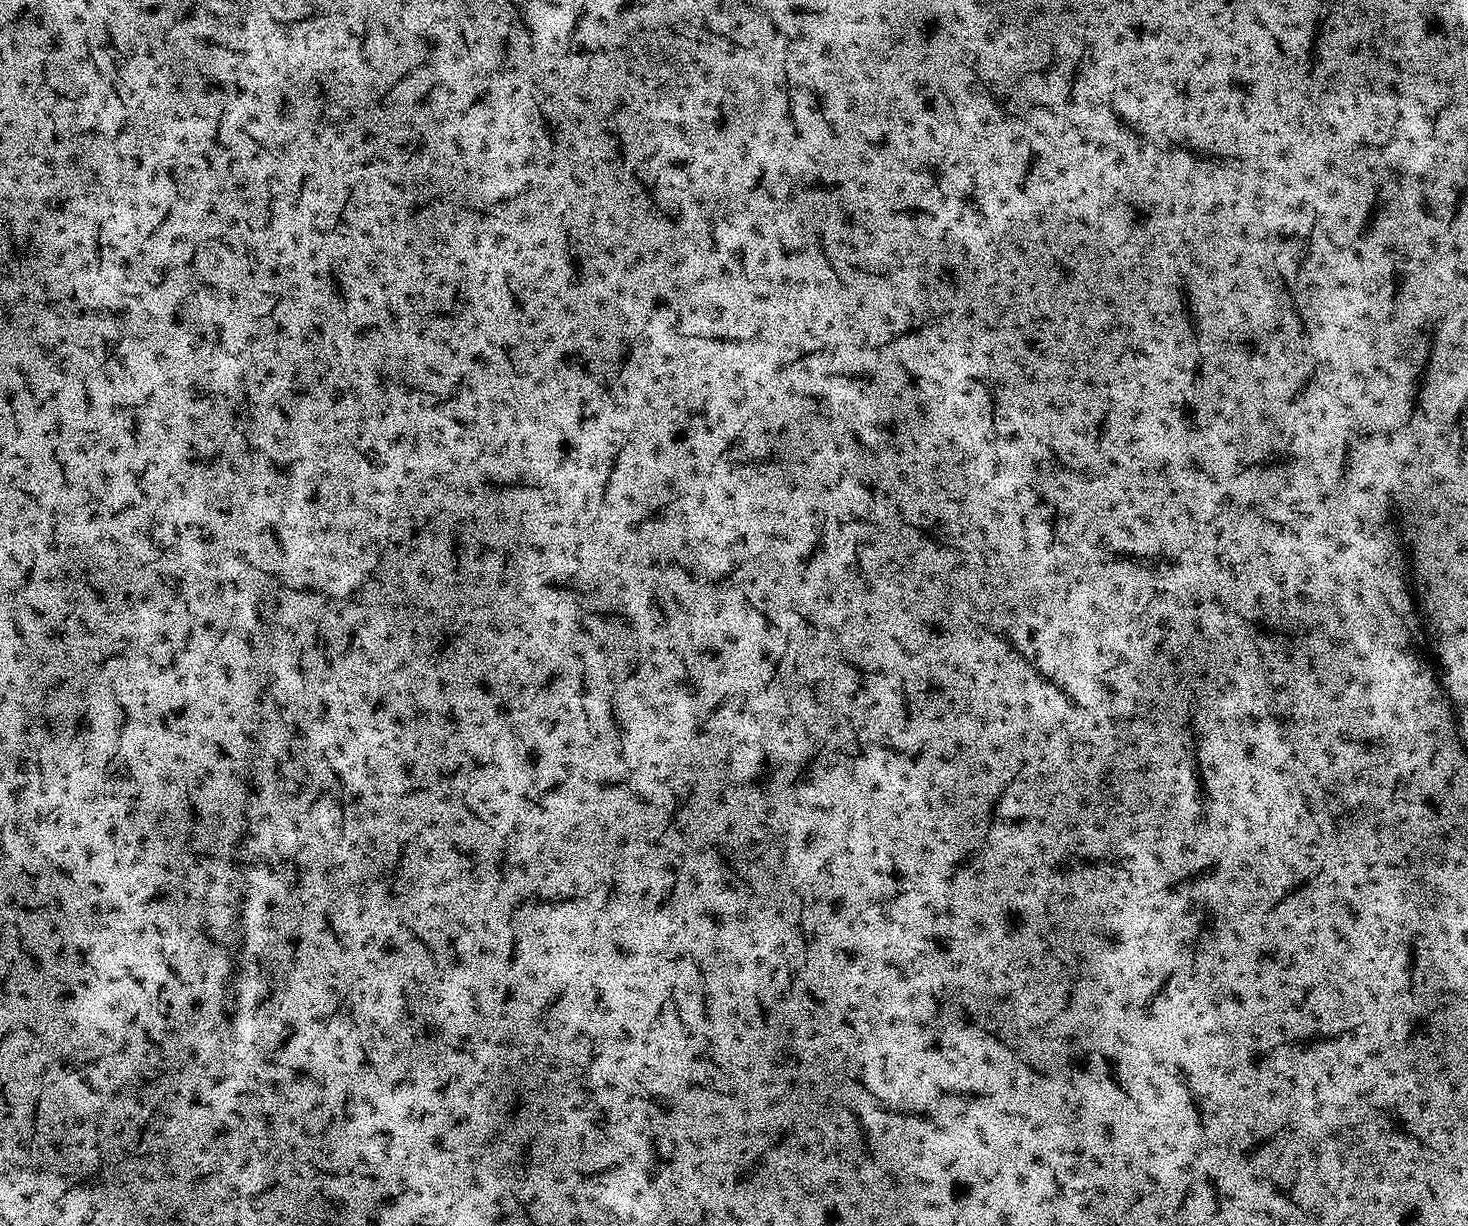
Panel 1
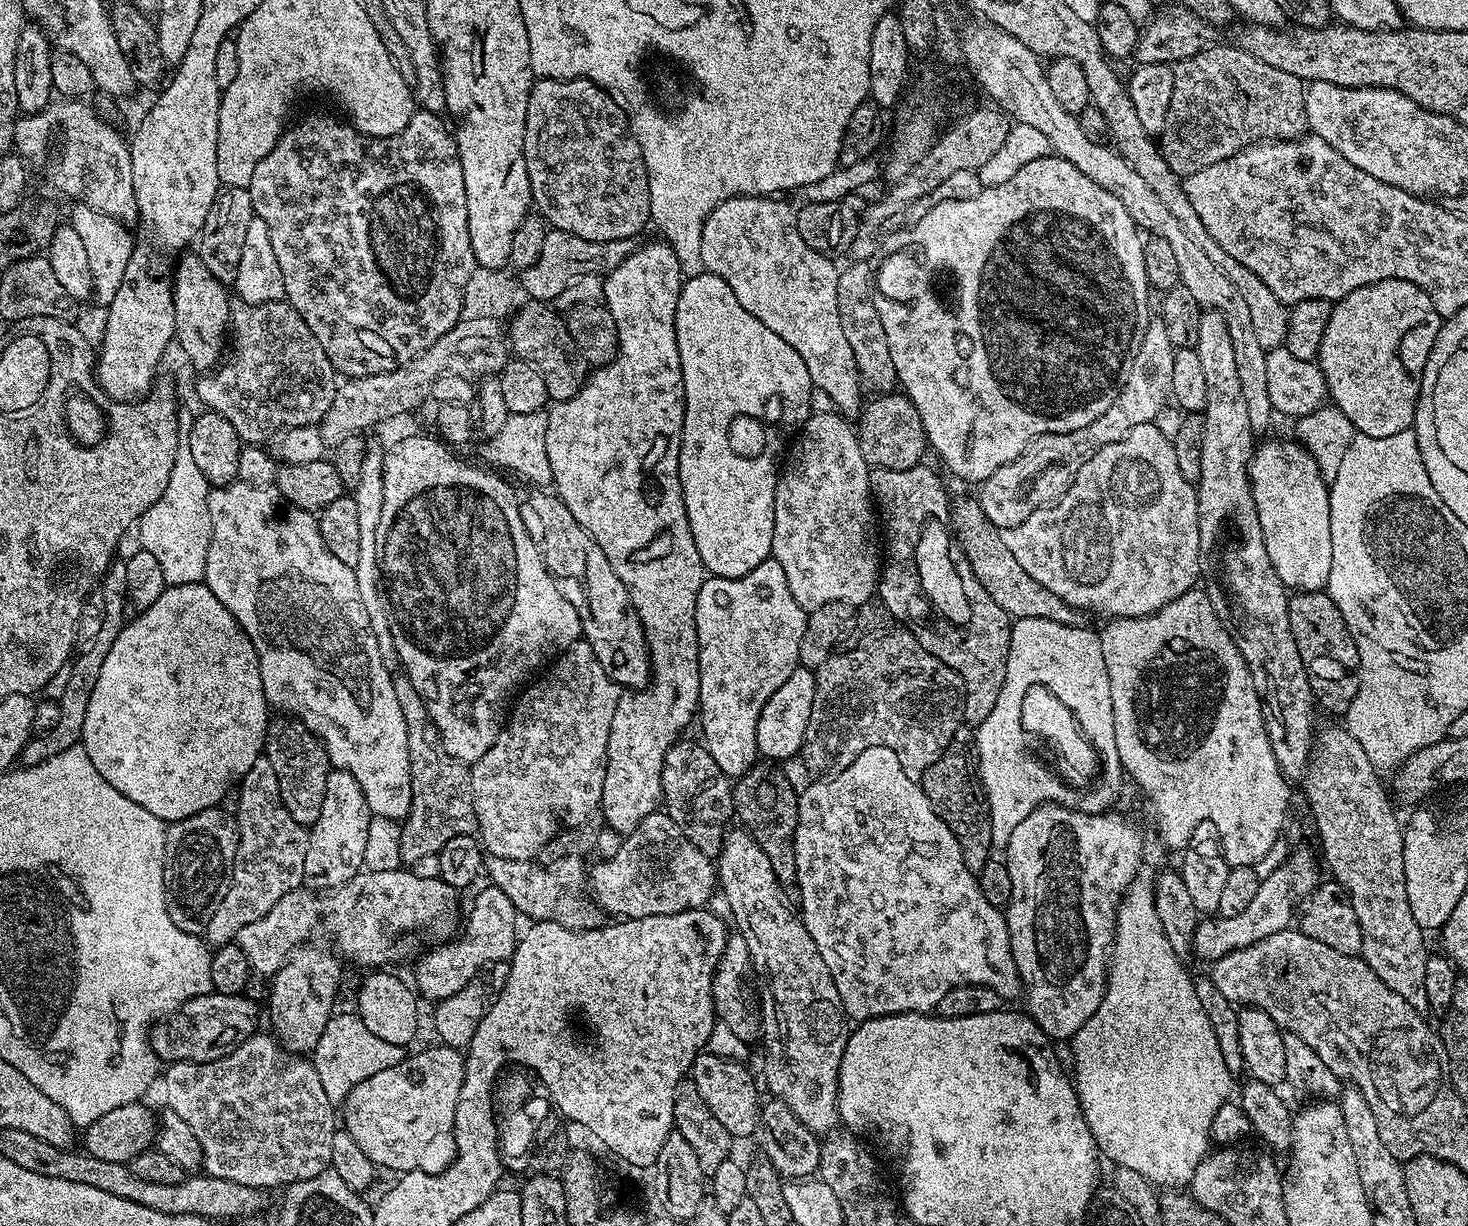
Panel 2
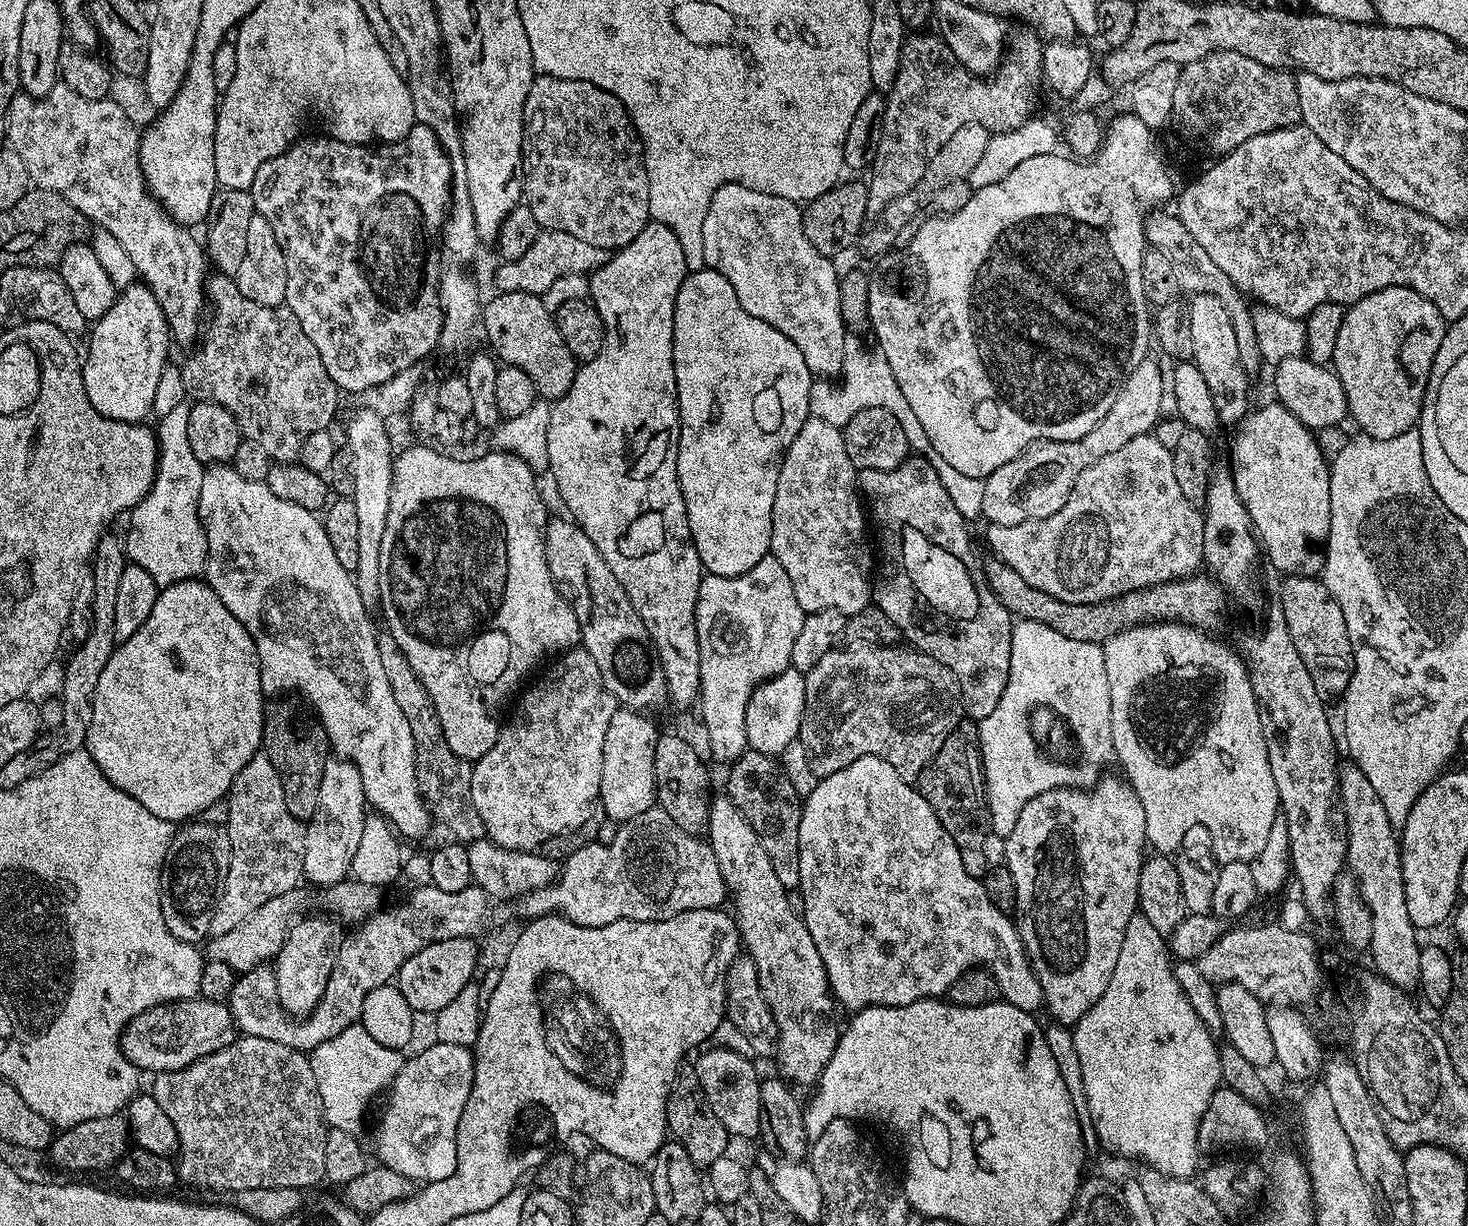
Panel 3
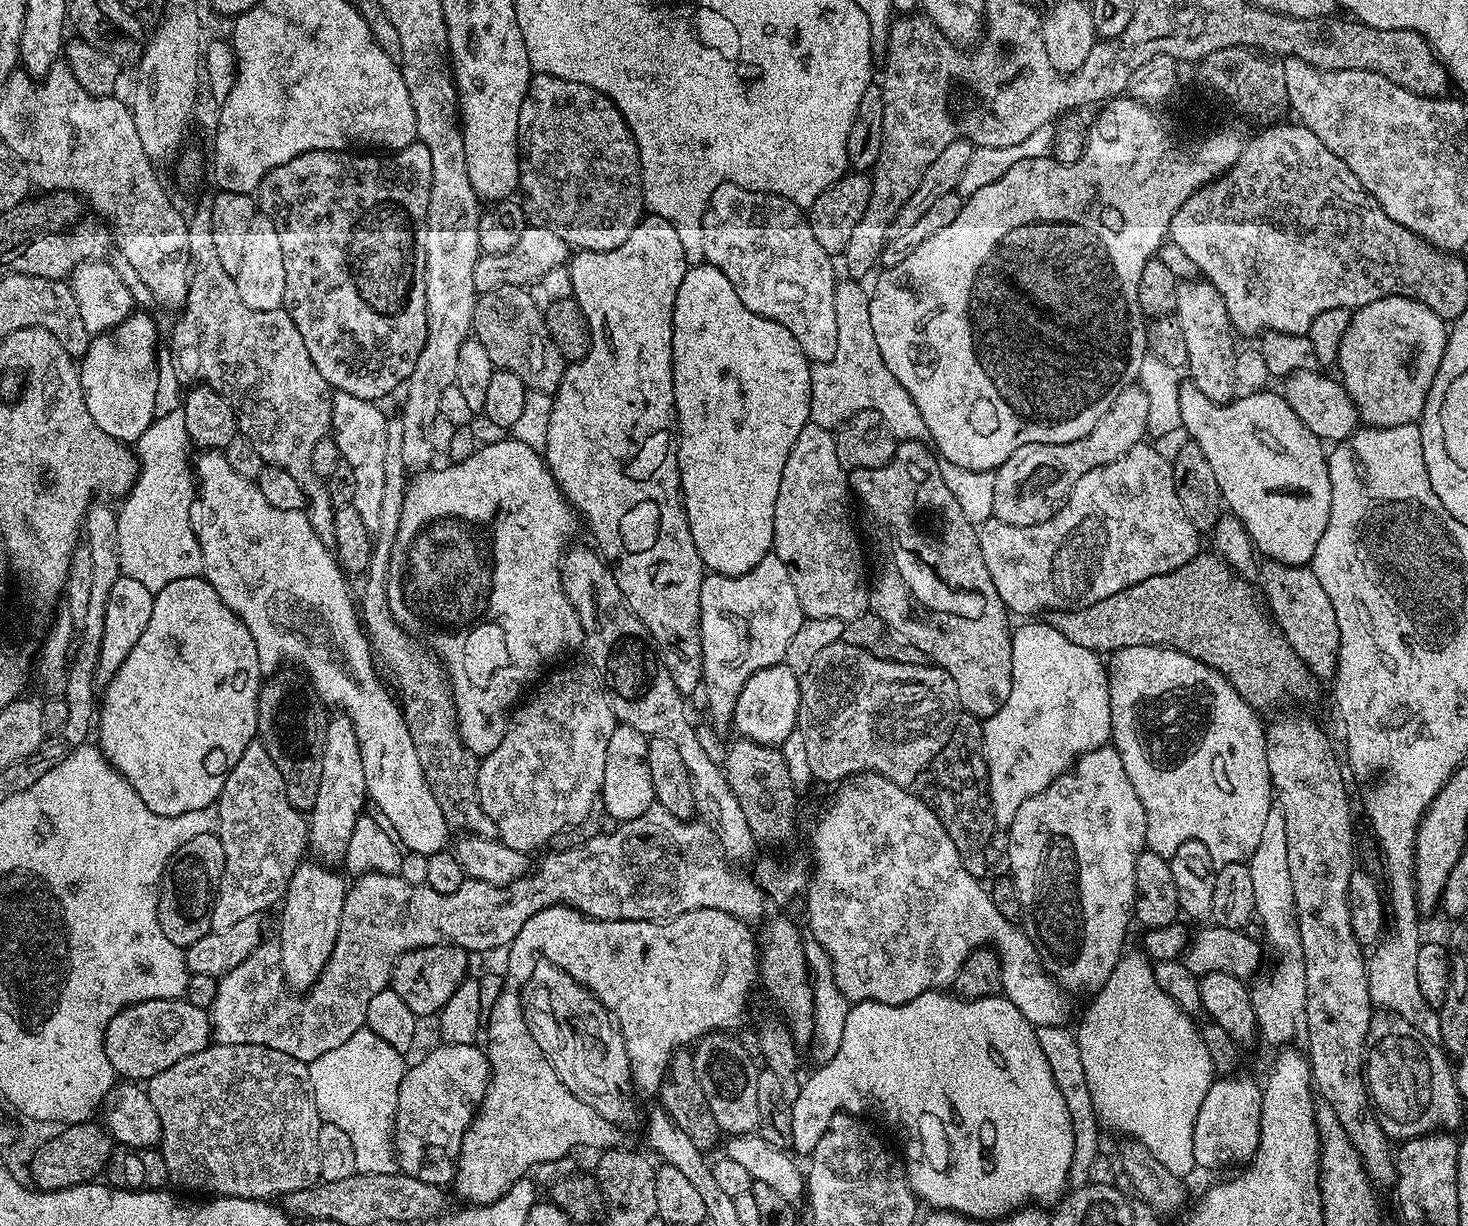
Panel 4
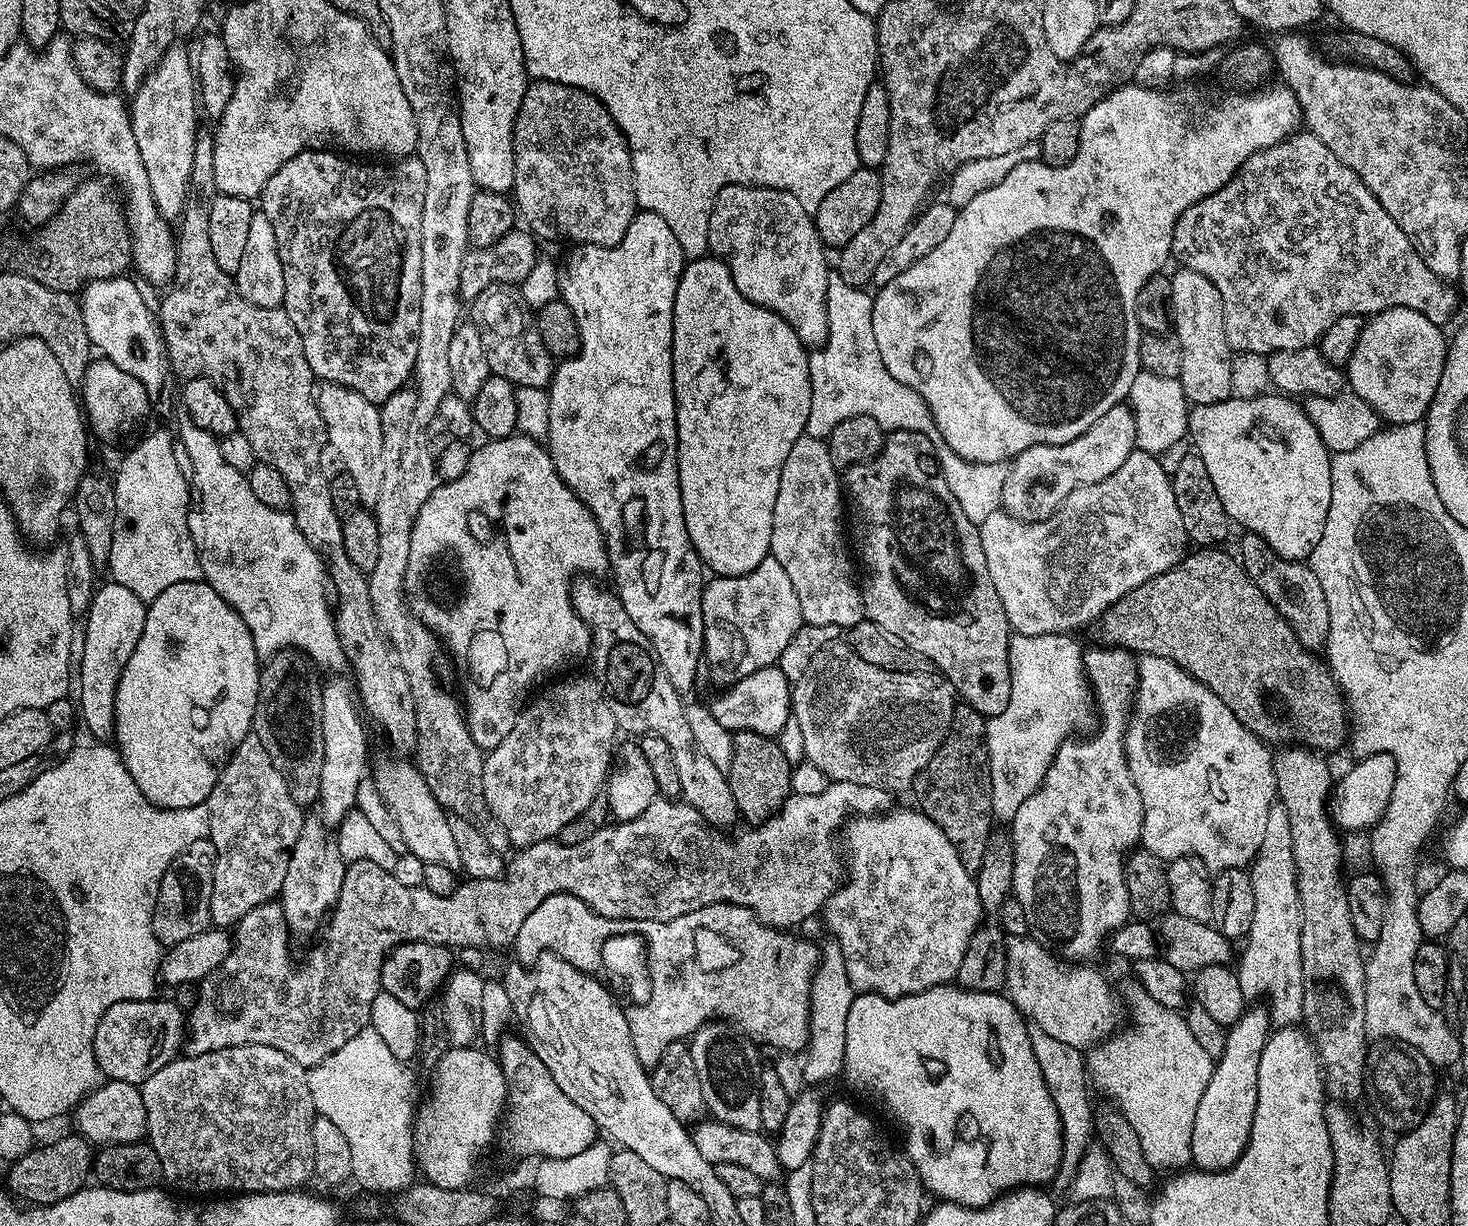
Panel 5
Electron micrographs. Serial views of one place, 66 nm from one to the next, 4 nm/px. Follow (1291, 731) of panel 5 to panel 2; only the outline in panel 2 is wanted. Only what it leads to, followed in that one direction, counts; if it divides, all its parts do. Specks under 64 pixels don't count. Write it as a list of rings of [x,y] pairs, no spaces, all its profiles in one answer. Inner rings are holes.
[[[960,494],[950,504],[950,531],[960,544],[960,549],[966,554],[970,562],[970,569],[974,570],[974,578],[982,582],[986,594],[1002,606],[1002,610],[1013,621],[1022,618],[1046,618],[1050,622],[1069,624],[1075,628],[1085,627],[1086,616],[1079,608],[1071,608],[1058,594],[1050,594],[1026,570],[1022,570],[1018,558],[1006,550],[1006,542],[1002,542],[1002,531],[993,521],[983,513],[979,499]]]

